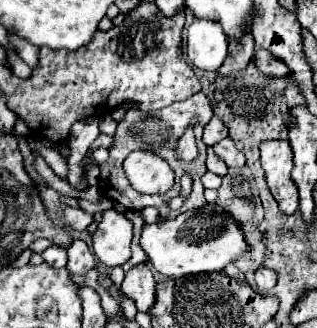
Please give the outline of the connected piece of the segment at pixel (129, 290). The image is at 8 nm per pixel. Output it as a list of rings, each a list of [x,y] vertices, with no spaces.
[[[146,262],[130,268],[122,282],[122,292],[136,302],[138,312],[148,312],[154,304],[154,292],[156,292],[156,280],[146,266]]]

